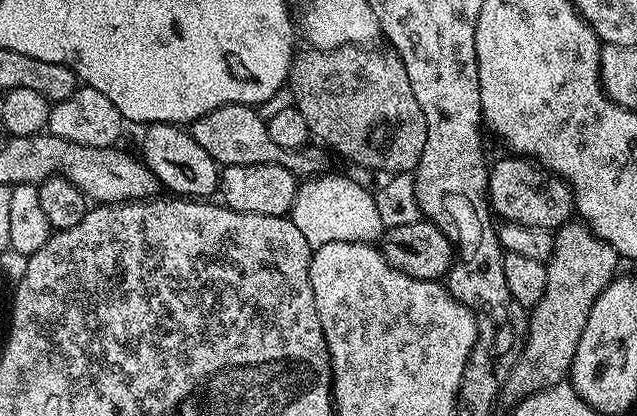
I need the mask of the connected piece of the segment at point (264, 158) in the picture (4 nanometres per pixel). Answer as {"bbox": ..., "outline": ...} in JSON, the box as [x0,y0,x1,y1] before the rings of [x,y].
{"bbox":[190,104,329,178],"outline":[[[223,104],[210,114],[202,114],[202,118],[192,121],[190,131],[194,142],[214,158],[217,165],[254,166],[255,164],[277,164],[293,172],[298,178],[311,178],[325,175],[329,171],[329,153],[323,147],[305,146],[287,149],[277,146],[270,139],[268,121],[251,104]]]}

